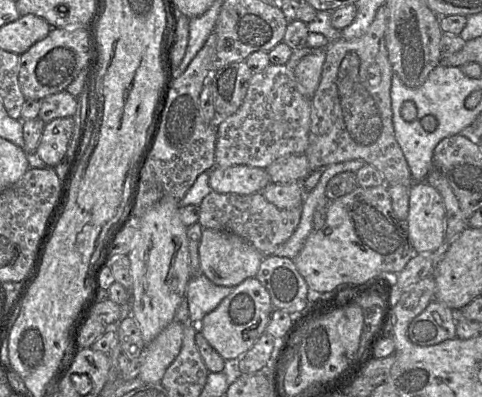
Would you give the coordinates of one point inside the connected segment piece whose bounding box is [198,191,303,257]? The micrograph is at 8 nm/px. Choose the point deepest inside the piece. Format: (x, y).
(251, 216)

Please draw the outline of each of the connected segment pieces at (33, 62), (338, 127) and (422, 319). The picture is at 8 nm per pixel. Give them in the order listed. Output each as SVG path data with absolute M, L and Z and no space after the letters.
M52 28L46 38L20 55L18 82L22 94L26 100L41 101L47 96L66 90L85 68L87 59L88 38L84 28Z
M384 3L364 36L355 40L339 39L328 44L319 86L311 99L308 147L304 152L311 172L331 164L360 159L378 169L386 185L410 187L413 179L407 161L395 138L391 108L391 80L394 75L388 59L385 36L389 10Z
M433 299L410 322L407 335L413 344L425 347L457 338L452 309Z

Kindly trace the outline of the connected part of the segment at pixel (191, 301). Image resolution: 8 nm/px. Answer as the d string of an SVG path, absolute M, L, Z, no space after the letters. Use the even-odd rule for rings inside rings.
M204 274L191 277L185 292L189 317L192 323L200 323L227 297L234 287L218 286Z

